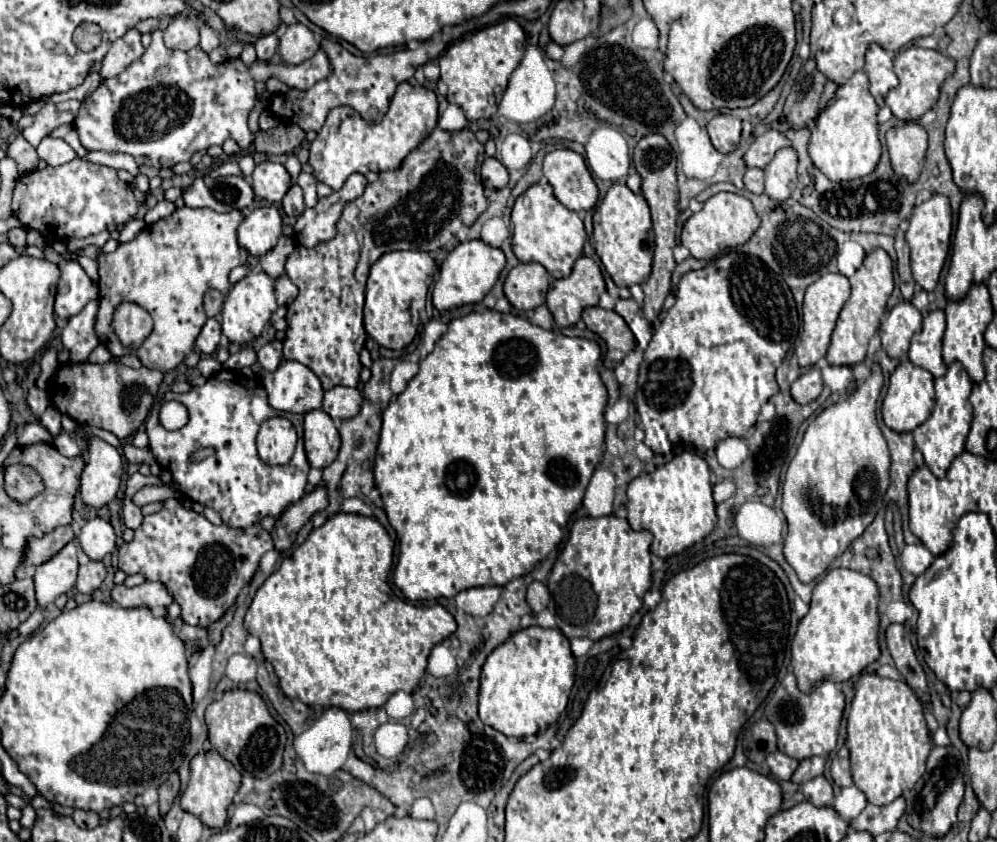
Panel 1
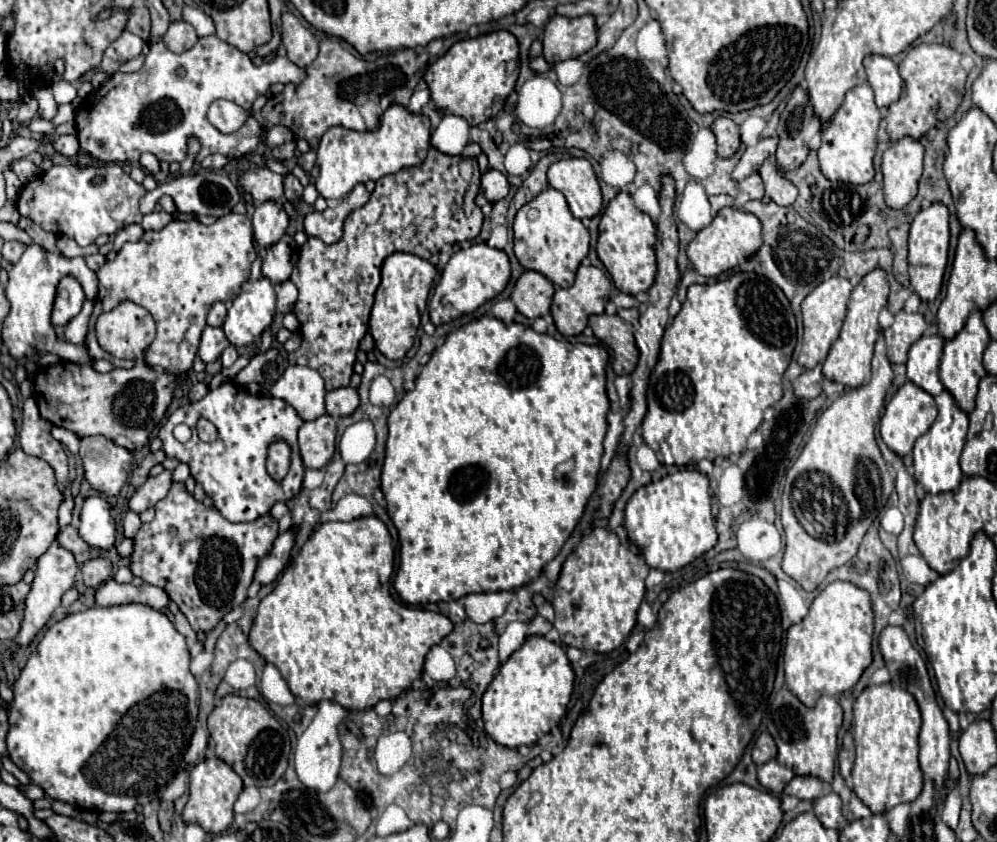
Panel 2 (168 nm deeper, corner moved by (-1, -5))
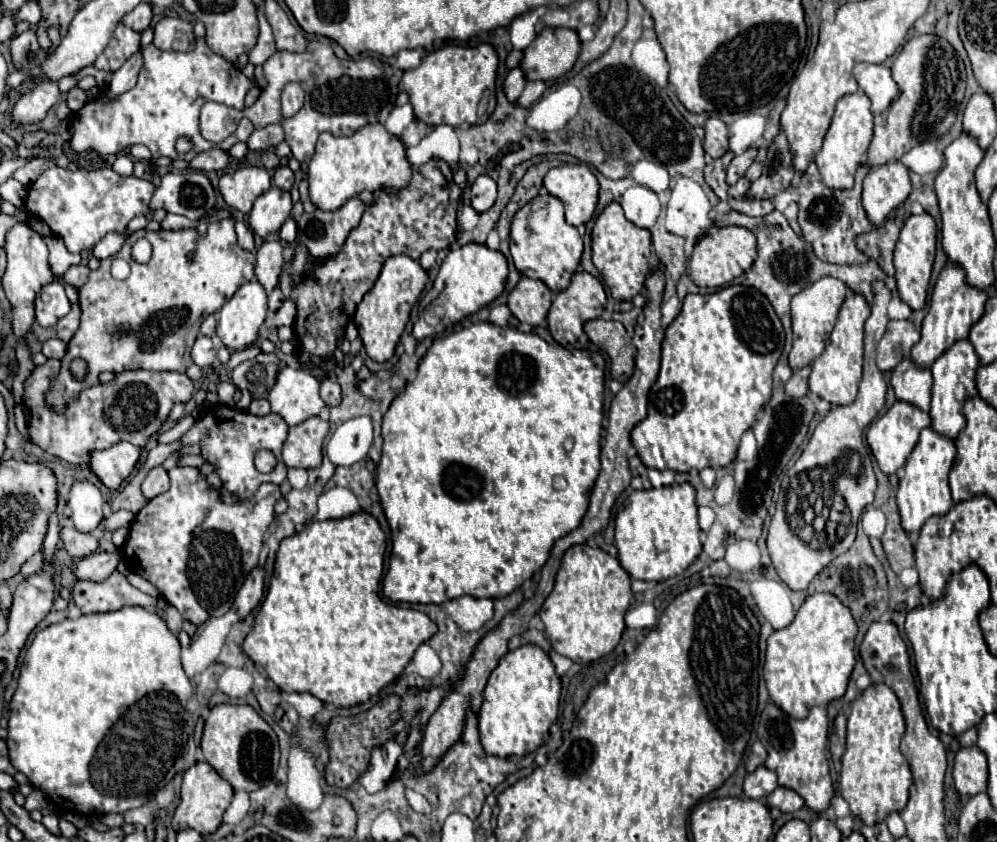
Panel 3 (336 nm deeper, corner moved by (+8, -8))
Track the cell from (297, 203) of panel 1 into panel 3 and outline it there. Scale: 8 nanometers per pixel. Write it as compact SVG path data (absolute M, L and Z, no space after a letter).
M279 166L279 168L275 170L275 174L273 174L273 184L275 184L277 188L281 188L281 190L291 190L293 182L295 182L295 176L293 176L293 172L291 172L289 166Z

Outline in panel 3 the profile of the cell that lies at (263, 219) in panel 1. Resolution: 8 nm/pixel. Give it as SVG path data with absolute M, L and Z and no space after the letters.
M271 186L269 192L261 194L255 200L253 210L249 214L249 224L255 234L259 234L261 238L269 238L289 218L291 208L293 208L291 194L281 192L281 188L277 186Z

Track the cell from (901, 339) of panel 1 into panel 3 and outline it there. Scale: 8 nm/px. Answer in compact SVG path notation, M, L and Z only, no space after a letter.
M891 320L885 336L877 346L877 366L881 372L893 370L905 356L909 356L913 344L917 344L919 332L909 320Z

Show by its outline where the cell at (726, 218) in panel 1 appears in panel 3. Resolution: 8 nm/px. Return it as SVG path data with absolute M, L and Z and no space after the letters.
M739 226L717 228L715 236L707 234L705 238L701 238L695 244L695 250L693 250L693 256L691 256L691 280L697 286L721 288L725 284L729 284L733 278L747 272L753 266L755 258L757 258L757 250L755 250L753 232L739 228Z

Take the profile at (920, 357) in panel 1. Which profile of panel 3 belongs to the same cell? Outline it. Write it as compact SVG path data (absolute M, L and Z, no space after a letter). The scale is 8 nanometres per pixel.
M903 358L891 376L891 386L895 390L897 400L909 402L921 408L923 412L929 412L931 384L931 372L917 368L911 358Z

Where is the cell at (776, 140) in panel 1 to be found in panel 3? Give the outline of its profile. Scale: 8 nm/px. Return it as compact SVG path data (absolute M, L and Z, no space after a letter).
M749 148L749 150L745 150L743 154L739 154L739 156L735 156L731 160L731 164L727 168L727 184L729 186L735 184L745 174L745 170L751 166L751 162L755 160L755 156L757 156L757 150L755 148Z

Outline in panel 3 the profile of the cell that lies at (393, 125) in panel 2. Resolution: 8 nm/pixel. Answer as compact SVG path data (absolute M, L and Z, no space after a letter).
M367 124L363 128L359 128L353 136L331 136L331 134L321 134L319 142L317 142L317 150L309 162L309 198L315 204L315 208L325 210L325 212L333 212L337 208L341 208L349 198L359 196L363 190L375 192L379 188L391 188L391 192L397 192L401 188L405 188L405 184L409 184L411 180L411 166L407 162L405 156L405 146L401 144L399 138L391 136L383 124Z

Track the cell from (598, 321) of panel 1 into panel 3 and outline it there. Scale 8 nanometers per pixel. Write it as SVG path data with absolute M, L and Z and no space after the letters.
M589 320L585 324L589 340L607 352L611 358L611 376L617 382L627 382L635 368L636 349L622 323L613 320Z

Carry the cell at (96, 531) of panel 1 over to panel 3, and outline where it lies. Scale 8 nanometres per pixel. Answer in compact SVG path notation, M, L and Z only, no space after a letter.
M73 482L67 504L71 508L75 528L81 532L95 530L103 518L103 496L93 482Z

